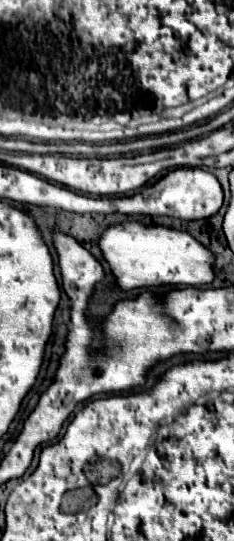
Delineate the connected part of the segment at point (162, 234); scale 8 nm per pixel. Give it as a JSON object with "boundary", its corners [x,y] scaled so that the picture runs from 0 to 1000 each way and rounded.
{"boundary":[[[538,410],[462,421],[427,436],[427,458],[444,481],[496,510],[521,536],[607,529],[863,529],[915,518],[906,488],[915,473],[812,433],[692,418],[607,418],[590,410]]]}

